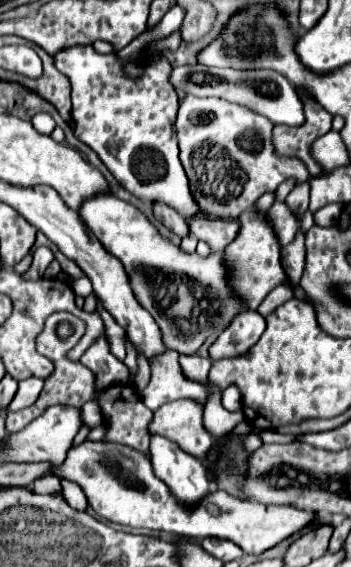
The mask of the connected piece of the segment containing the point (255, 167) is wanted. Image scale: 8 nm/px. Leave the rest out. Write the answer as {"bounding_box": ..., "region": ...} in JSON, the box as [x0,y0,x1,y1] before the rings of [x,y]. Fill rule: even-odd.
{"bounding_box":[175,94,307,220],"region":[[[185,94],[175,126],[191,192],[205,214],[235,220],[241,212],[249,210],[259,196],[277,190],[283,180],[307,180],[307,166],[302,160],[275,152],[271,140],[273,122],[241,104]]]}

